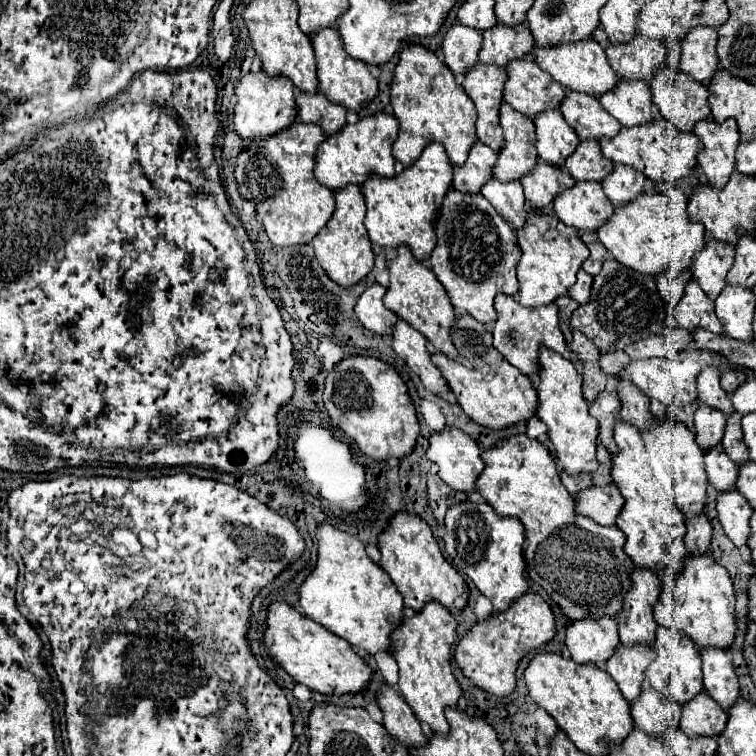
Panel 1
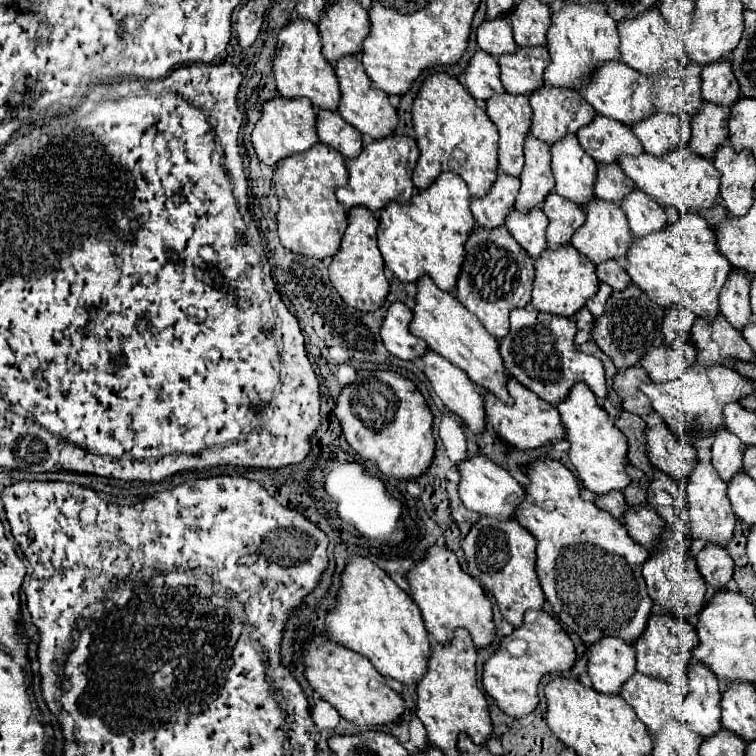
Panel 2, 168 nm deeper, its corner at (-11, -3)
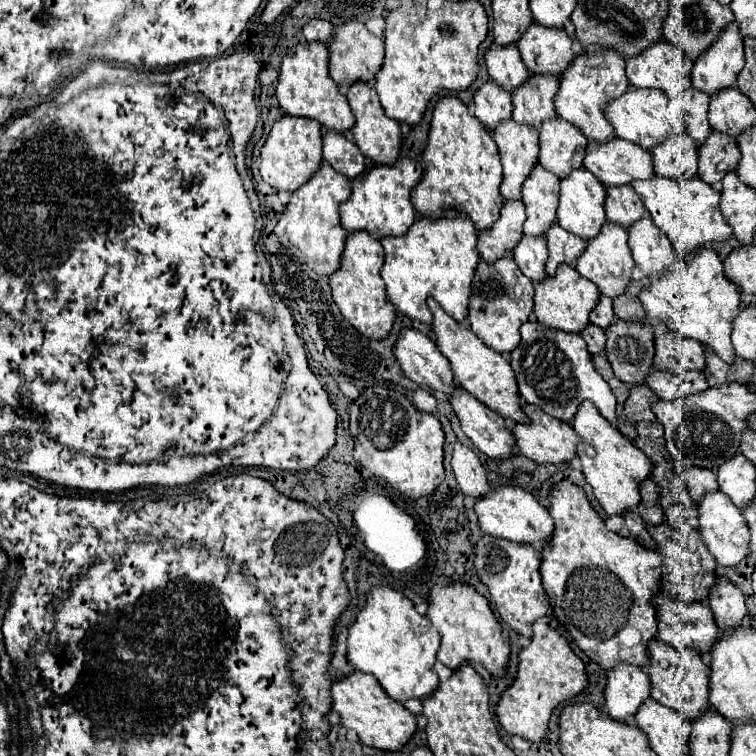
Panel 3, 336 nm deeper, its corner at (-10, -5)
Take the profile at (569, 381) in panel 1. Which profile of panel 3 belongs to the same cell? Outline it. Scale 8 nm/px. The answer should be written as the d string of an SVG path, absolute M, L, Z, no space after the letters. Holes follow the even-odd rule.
M591 402L581 404L573 420L573 428L581 436L577 456L581 458L583 474L603 510L609 516L623 516L625 512L637 508L641 502L641 482L651 474L651 460L647 460L647 456L637 446L633 446L619 430L615 430ZM589 448L593 452L589 452Z

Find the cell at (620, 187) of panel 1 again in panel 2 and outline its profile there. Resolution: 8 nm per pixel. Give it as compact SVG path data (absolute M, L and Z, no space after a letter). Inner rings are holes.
M634 188L632 194L620 202L620 208L626 212L634 236L646 236L666 226L666 214L662 206L656 206L656 202L652 202L642 190Z

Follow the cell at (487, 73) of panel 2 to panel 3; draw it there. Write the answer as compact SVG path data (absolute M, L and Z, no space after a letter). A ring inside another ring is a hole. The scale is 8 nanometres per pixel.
M489 80L477 90L473 100L473 112L479 118L479 122L485 128L489 128L489 132L493 132L501 122L511 118L513 112L511 96L507 90L499 88Z

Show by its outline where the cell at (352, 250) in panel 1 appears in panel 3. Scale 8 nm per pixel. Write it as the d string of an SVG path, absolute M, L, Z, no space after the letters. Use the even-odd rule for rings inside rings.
M353 232L353 234L347 234L341 268L339 268L339 272L335 272L331 276L333 300L339 306L343 318L357 332L361 332L363 336L367 336L371 340L373 338L375 340L387 338L391 328L393 328L395 316L397 316L395 306L385 296L385 284L383 284L383 278L381 278L383 260L385 260L385 254L383 254L383 248L381 248L379 240L375 240L367 232Z

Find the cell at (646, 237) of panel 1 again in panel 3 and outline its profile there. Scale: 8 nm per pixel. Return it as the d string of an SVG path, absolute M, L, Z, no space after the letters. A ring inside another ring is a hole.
M699 250L695 256L675 256L673 272L653 278L639 300L651 320L659 320L681 338L693 338L711 348L723 362L733 364L735 350L731 344L731 324L739 312L741 298L737 286L723 274L723 264L713 250Z

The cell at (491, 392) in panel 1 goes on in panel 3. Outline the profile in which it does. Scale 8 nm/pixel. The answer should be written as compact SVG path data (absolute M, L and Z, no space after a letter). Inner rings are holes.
M525 404L523 412L531 420L531 424L513 426L513 434L517 438L517 448L523 456L531 458L537 464L569 464L577 456L575 446L579 444L579 436L569 424L559 422L557 418L545 414L543 410L539 410L537 406L531 406L531 404Z

